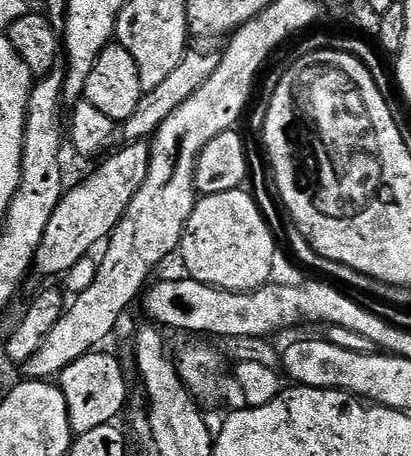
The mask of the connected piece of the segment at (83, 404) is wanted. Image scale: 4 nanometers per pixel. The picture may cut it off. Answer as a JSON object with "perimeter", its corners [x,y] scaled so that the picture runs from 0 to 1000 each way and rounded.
{"perimeter":[[[251,772],[209,774],[197,787],[168,796],[168,805],[158,805],[139,829],[144,855],[153,860],[163,886],[163,919],[175,952],[273,930],[309,879],[309,836],[299,829],[299,809],[285,785]]]}

